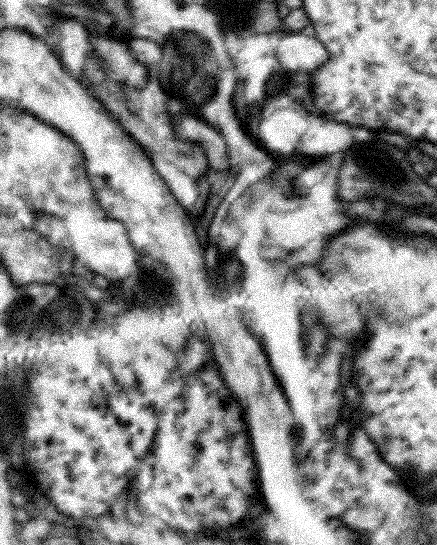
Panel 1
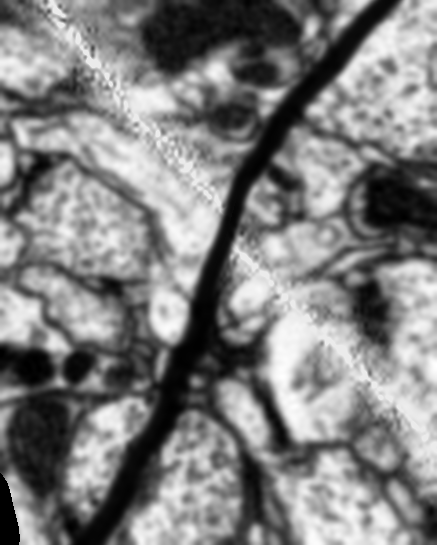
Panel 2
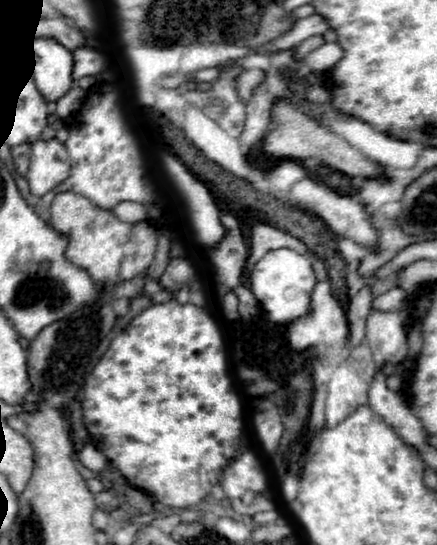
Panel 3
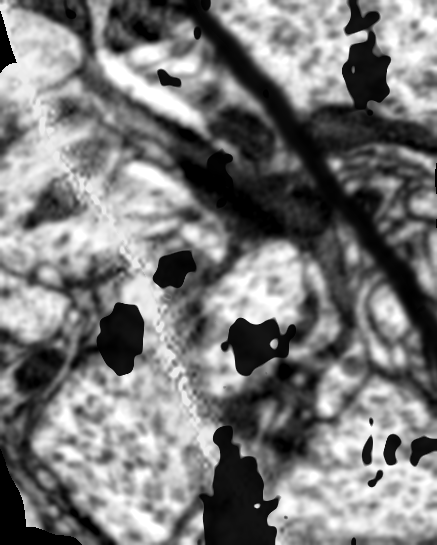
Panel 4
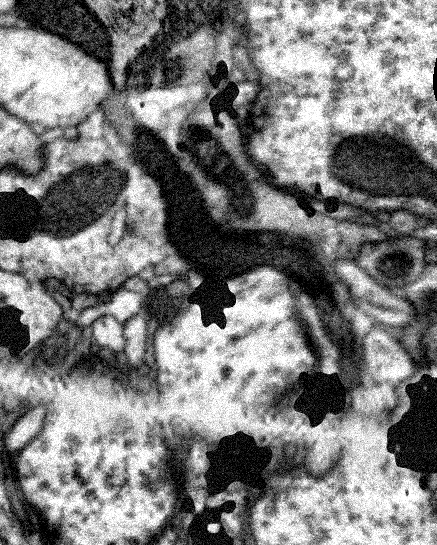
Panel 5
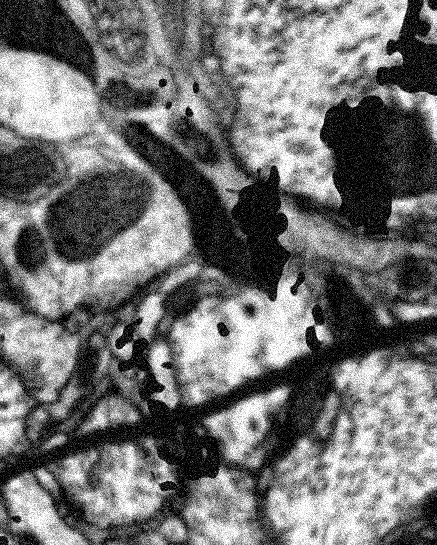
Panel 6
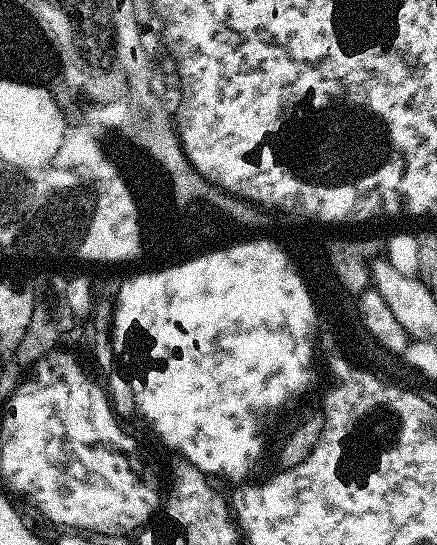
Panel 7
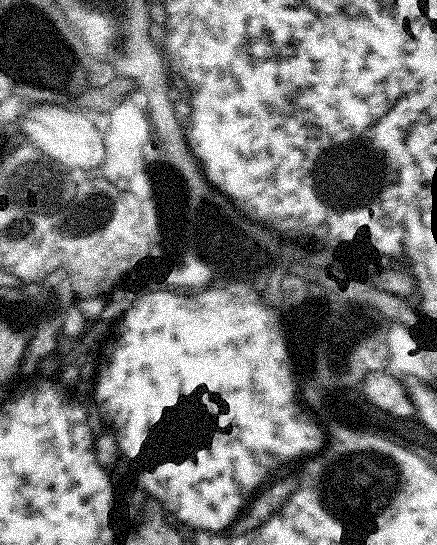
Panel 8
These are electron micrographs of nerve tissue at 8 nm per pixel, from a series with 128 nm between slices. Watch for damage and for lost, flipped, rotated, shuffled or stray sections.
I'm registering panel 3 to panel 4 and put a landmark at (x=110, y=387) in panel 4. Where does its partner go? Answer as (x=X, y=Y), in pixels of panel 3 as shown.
(x=165, y=347)

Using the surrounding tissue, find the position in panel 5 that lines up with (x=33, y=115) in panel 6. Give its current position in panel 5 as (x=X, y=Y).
(x=42, y=106)

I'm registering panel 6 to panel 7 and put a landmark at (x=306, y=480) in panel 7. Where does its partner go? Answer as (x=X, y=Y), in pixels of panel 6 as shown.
(x=330, y=465)

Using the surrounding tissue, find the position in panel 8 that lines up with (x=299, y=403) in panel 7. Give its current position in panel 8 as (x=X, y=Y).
(x=265, y=460)

